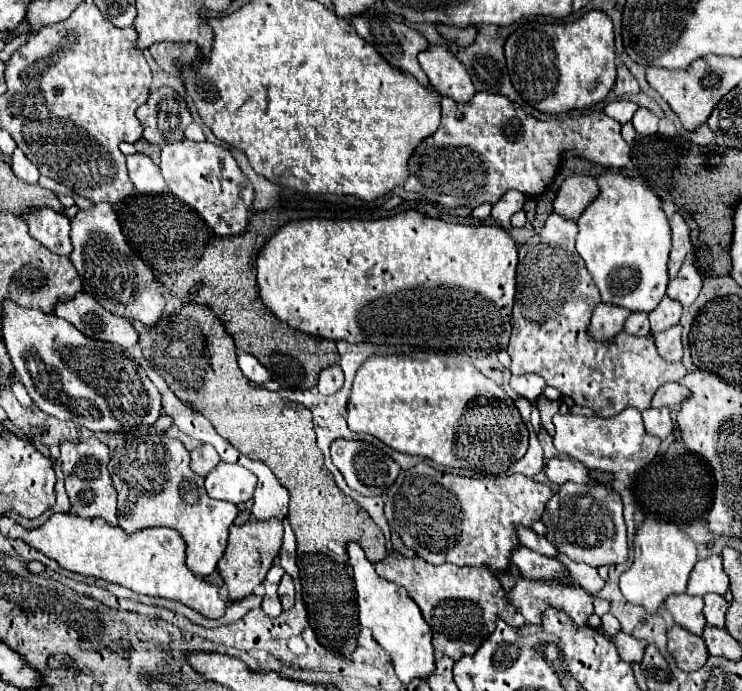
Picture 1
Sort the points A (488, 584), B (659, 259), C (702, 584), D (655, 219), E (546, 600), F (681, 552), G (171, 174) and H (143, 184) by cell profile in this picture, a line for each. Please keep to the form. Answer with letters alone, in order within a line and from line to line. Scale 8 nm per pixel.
A
B D
C
E
F
G
H

